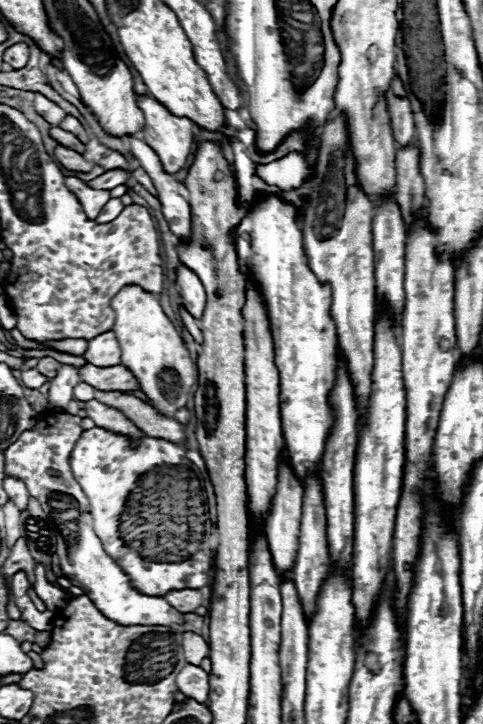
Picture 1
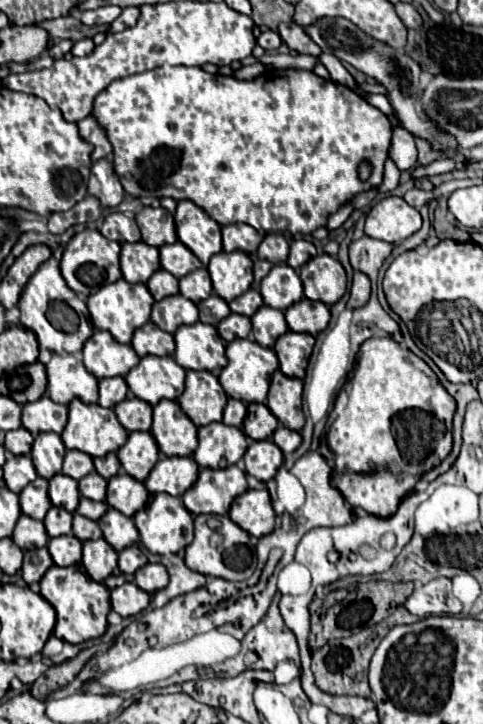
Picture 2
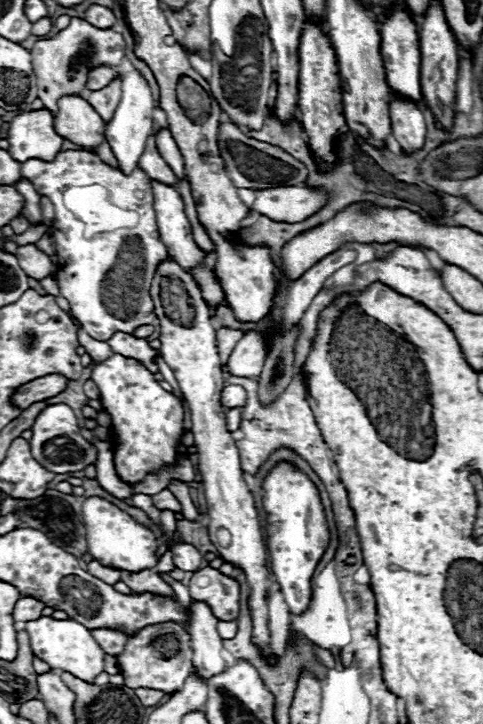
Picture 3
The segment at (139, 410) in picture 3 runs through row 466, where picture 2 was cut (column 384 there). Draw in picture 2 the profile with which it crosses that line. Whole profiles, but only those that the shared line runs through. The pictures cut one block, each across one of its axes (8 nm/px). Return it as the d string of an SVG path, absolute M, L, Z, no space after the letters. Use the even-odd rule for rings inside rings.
M160 66L142 74L120 78L112 82L98 98L94 100L92 116L104 128L110 144L112 144L112 166L118 174L124 192L132 198L154 196L154 198L174 198L174 200L190 200L200 206L210 218L214 218L220 226L244 222L252 228L264 232L290 232L290 234L312 234L316 228L326 226L328 216L334 214L342 204L350 202L356 194L372 190L380 186L382 172L384 172L384 158L388 158L392 126L388 118L374 106L370 106L360 94L354 90L336 84L332 80L324 80L314 72L304 70L276 70L270 68L254 80L238 80L234 76L222 74L208 74L202 68L186 68L186 66ZM362 160L372 162L372 176L362 182L358 178L358 166Z

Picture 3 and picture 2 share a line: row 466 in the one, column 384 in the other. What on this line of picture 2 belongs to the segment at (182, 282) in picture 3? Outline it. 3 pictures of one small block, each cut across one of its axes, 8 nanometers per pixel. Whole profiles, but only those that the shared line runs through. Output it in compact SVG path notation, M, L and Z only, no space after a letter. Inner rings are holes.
M388 196L380 200L366 216L366 236L398 242L410 238L422 226L422 218L416 208L408 206L402 198Z

